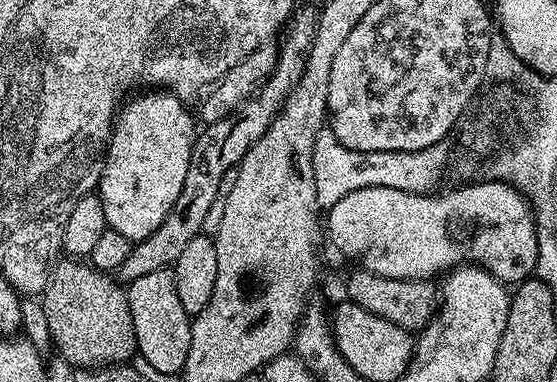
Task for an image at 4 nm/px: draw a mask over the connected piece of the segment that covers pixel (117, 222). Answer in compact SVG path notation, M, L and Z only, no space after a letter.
M144 92L132 99L114 122L98 195L108 228L131 242L139 242L162 226L169 210L178 202L198 127L194 116L192 121L188 113L189 105L171 93Z

